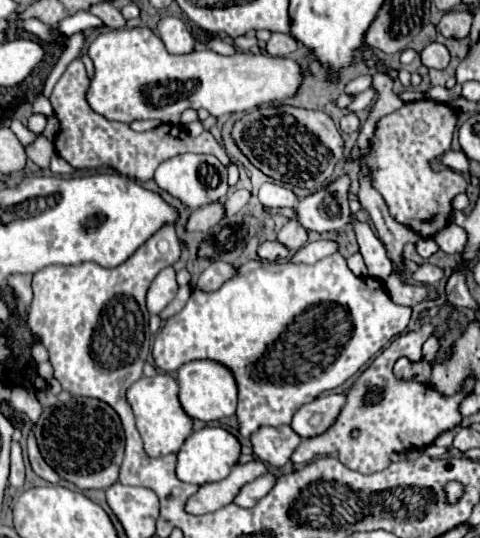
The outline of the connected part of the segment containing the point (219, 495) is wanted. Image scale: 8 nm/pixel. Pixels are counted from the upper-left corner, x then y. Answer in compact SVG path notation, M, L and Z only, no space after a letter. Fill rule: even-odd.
M258 459L250 461L246 465L236 465L226 479L200 485L200 489L186 501L186 511L190 515L212 513L212 511L232 503L232 499L236 497L236 493L240 491L242 485L246 485L262 475L266 475L266 465Z

